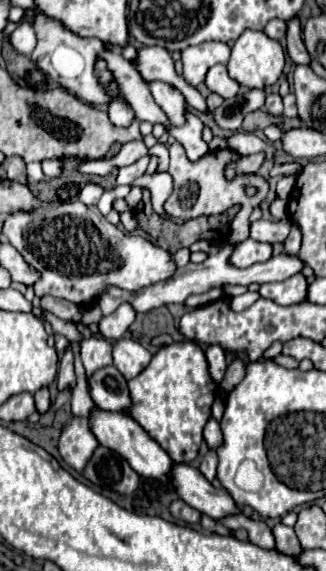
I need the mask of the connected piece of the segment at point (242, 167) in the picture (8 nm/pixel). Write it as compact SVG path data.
M262 153L240 157L238 161L234 161L234 163L230 163L230 165L226 167L226 175L232 179L232 177L236 177L236 175L240 175L240 173L256 173L256 171L260 169L262 161L264 161L264 155L262 155Z

